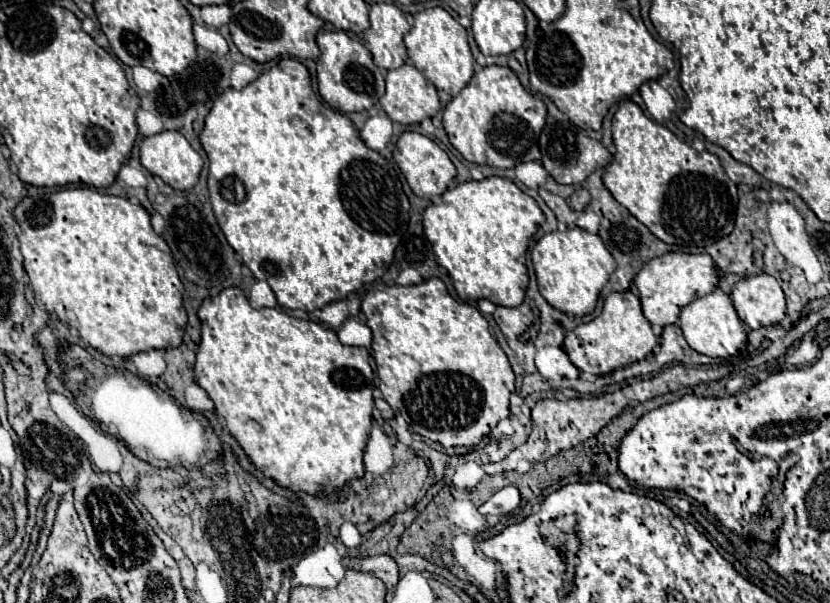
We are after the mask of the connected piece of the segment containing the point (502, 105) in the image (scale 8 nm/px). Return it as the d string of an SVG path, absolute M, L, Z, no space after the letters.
M485 66L447 104L443 128L459 154L473 164L515 168L521 162L539 160L537 138L545 126L547 108L541 98L527 92L507 66Z

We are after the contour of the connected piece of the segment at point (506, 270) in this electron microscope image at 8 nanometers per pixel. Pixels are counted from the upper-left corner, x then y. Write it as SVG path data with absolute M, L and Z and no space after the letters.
M499 176L481 182L467 180L449 188L439 204L423 212L425 236L433 246L437 264L447 268L461 300L487 298L499 306L519 306L529 284L527 246L545 214L537 202L521 192L515 182Z

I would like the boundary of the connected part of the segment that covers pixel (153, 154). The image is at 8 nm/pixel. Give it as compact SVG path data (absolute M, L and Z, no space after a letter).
M159 132L155 136L143 138L143 142L139 146L139 156L141 156L141 164L153 176L159 176L165 184L169 184L171 188L177 188L177 190L191 190L197 184L199 172L203 168L201 156L189 146L185 136L179 132Z

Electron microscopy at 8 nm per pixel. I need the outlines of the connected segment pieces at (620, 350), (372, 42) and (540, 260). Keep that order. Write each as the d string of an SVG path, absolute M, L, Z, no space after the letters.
M629 290L609 294L605 298L601 314L591 322L579 324L573 330L569 330L569 334L565 334L563 340L563 350L567 352L573 366L577 366L579 372L589 372L595 376L609 374L621 366L643 360L655 346L657 338L651 330L651 324L645 320L641 312L639 298Z
M373 4L369 10L369 30L363 36L363 44L369 46L373 62L379 68L393 70L407 60L403 36L409 32L405 14L395 4Z
M577 226L567 228L565 232L555 230L545 234L531 250L531 260L543 298L557 310L573 316L585 316L595 310L599 292L615 270L613 256L601 242L599 234L591 234Z

